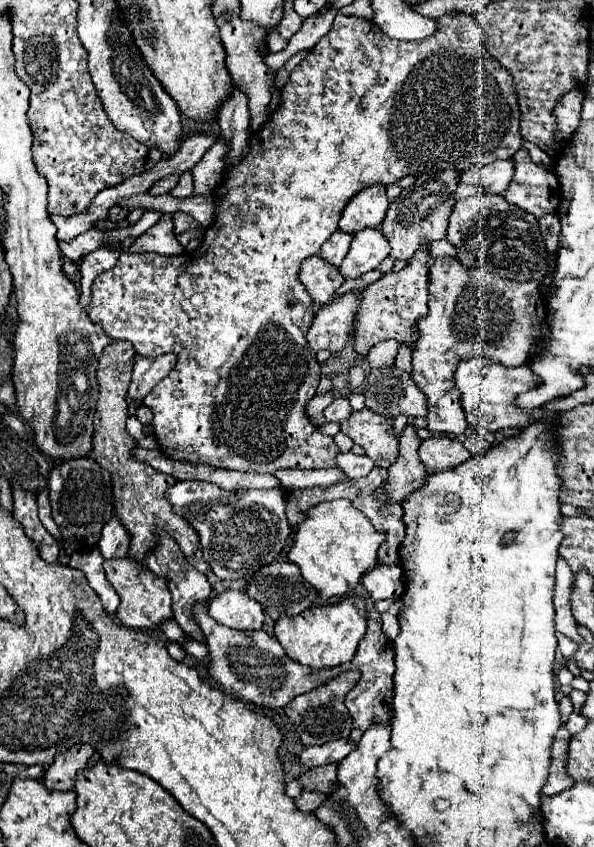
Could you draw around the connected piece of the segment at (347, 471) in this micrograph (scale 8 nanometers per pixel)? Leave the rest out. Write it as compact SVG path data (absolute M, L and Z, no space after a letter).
M342 451L336 455L336 467L346 475L346 477L364 477L372 471L372 459L364 455L354 455L352 451Z

